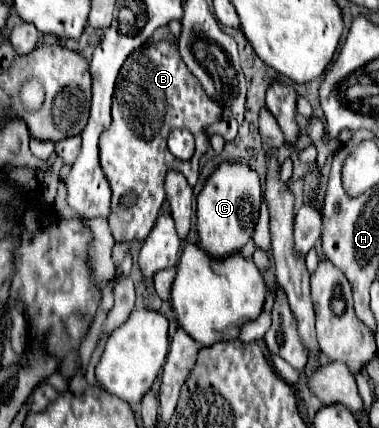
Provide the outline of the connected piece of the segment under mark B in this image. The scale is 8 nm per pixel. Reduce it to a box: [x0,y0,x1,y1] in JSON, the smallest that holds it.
[99,40,221,242]

